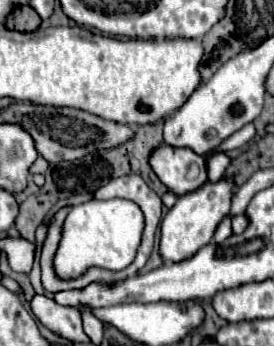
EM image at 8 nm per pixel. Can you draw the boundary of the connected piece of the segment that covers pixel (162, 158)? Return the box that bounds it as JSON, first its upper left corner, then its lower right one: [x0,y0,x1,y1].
[151,144,207,196]

